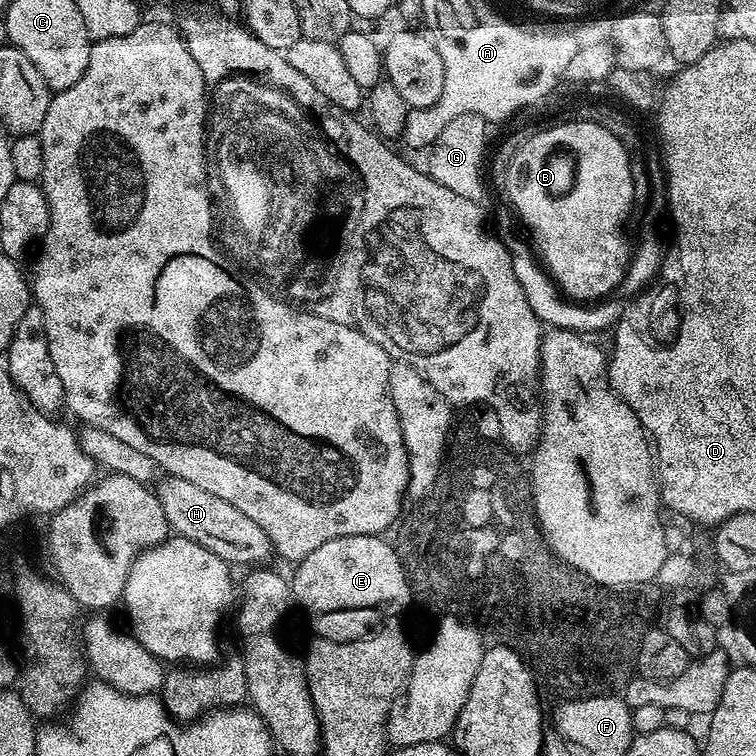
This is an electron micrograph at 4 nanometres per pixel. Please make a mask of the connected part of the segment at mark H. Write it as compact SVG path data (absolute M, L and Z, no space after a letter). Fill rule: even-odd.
M165 475L163 479L164 481L160 485L155 485L154 491L162 506L162 514L166 514L168 527L175 535L186 538L190 542L198 542L198 546L210 550L210 554L218 554L218 558L225 560L229 566L237 566L236 564L264 566L269 563L268 559L273 559L274 549L270 538L262 530L262 526L258 526L258 522L246 518L246 514L242 514L242 510L238 510L238 506L230 506L230 502L225 502L222 498L194 486L194 482L186 482L186 478Z

